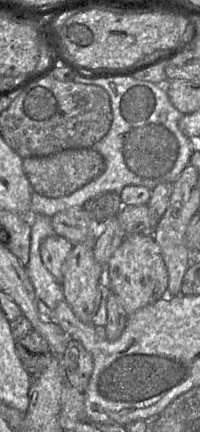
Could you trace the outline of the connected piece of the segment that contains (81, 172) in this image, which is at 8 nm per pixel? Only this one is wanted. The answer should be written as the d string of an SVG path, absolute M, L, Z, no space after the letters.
M73 148L48 156L23 159L23 167L33 190L45 197L68 196L98 178L105 170L102 155L93 148Z

